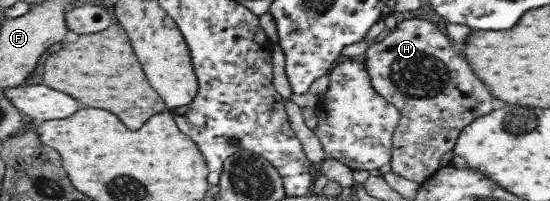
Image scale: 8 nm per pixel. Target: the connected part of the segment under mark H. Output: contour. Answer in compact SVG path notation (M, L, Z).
M417 16L398 23L380 42L370 45L363 53L362 64L372 88L384 100L393 104L401 116L392 136L392 158L390 173L420 185L436 175L441 159L451 152L464 127L472 120L494 110L492 96L466 64L458 51L458 46L449 37L426 19Z

